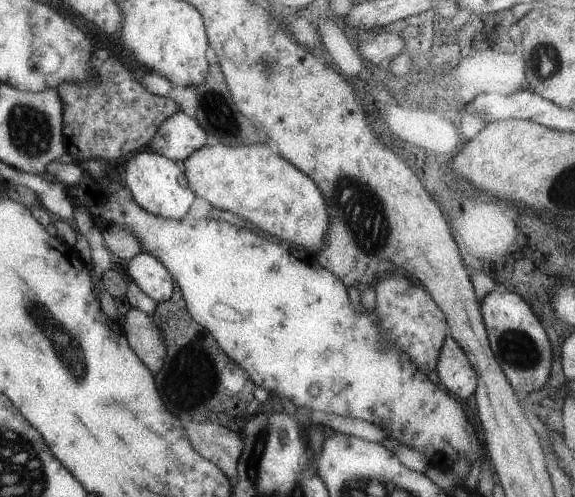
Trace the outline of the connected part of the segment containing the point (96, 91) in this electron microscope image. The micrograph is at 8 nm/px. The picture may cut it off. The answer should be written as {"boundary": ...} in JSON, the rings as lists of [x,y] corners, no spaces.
{"boundary":[[[93,50],[93,54],[91,54],[90,62],[90,71],[89,75],[93,76],[88,81],[65,81],[64,83],[59,83],[56,86],[57,94],[59,95],[61,106],[62,106],[62,137],[64,138],[65,145],[65,153],[70,154],[76,162],[79,164],[83,161],[88,160],[97,160],[101,159],[102,161],[113,162],[117,157],[123,157],[125,154],[130,152],[134,153],[139,150],[139,148],[143,149],[144,146],[147,146],[148,142],[155,136],[159,125],[166,119],[169,118],[172,114],[175,114],[178,111],[178,106],[167,97],[160,97],[159,95],[152,95],[150,92],[147,92],[141,85],[140,80],[131,78],[129,72],[119,64],[119,62],[113,59],[113,56],[107,52],[107,50]]]}

